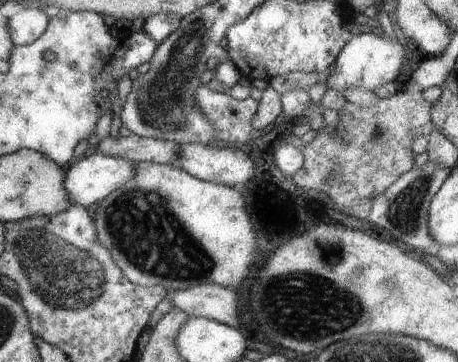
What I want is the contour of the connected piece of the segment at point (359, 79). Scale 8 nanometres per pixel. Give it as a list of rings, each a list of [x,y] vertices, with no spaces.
[[[362,33],[354,36],[349,44],[338,54],[335,66],[330,66],[329,76],[325,82],[329,91],[343,95],[344,90],[351,87],[361,87],[374,91],[381,84],[396,81],[403,63],[413,55],[412,49],[397,40],[391,40],[385,34]]]

